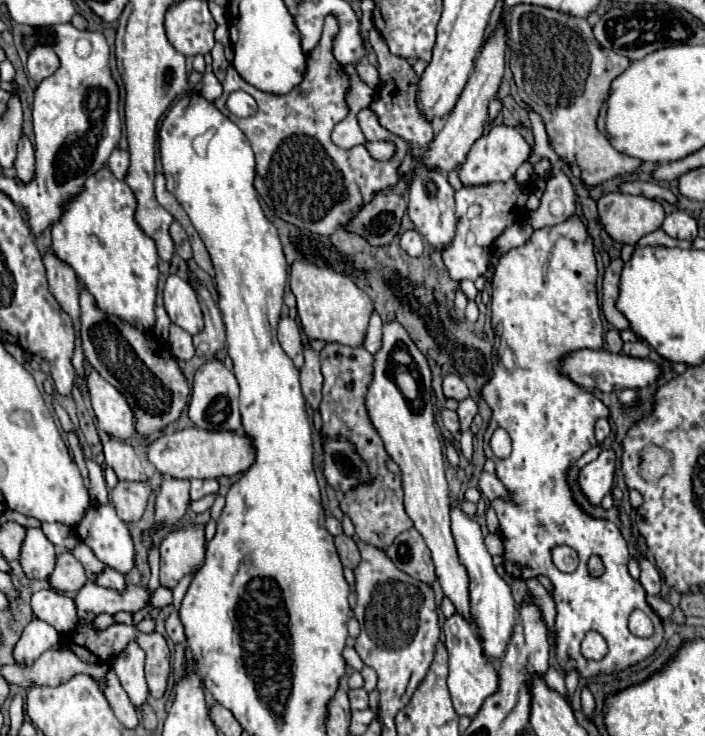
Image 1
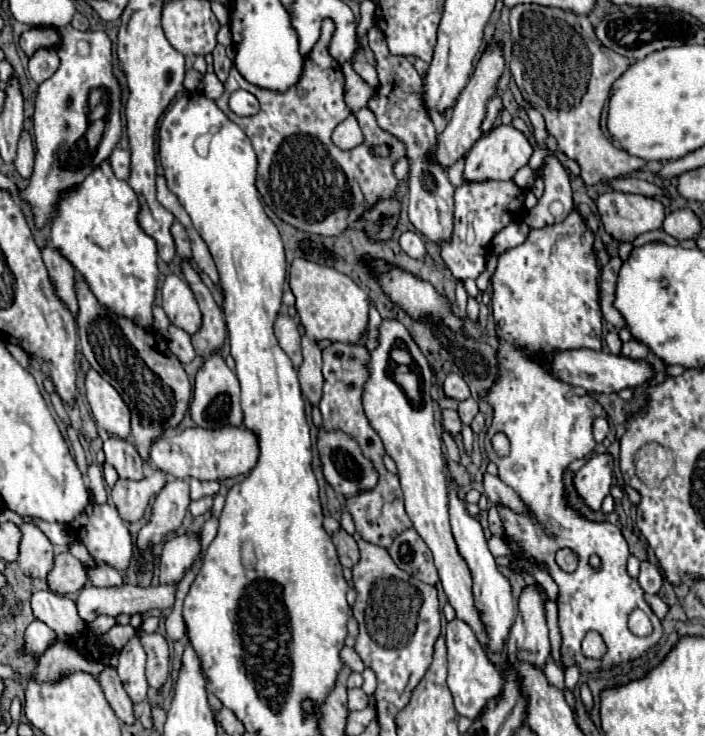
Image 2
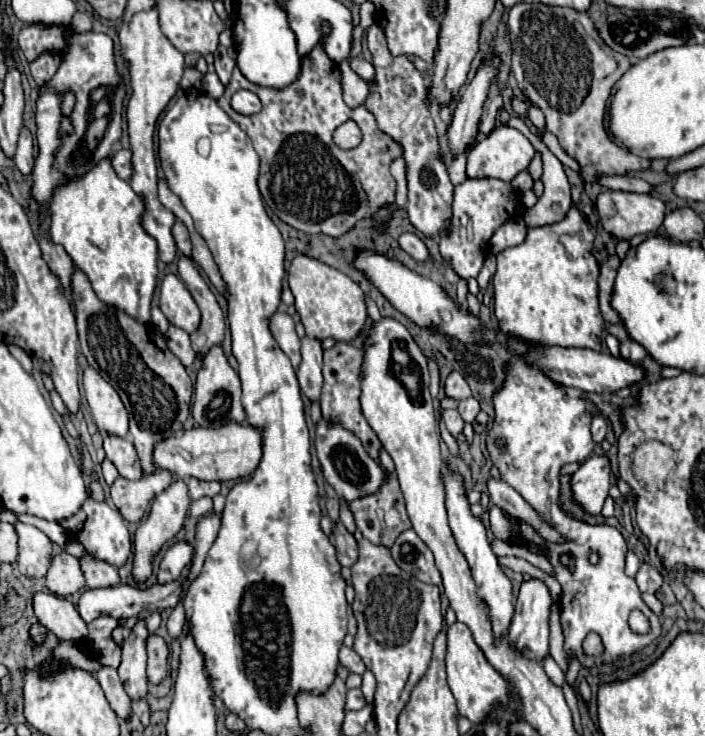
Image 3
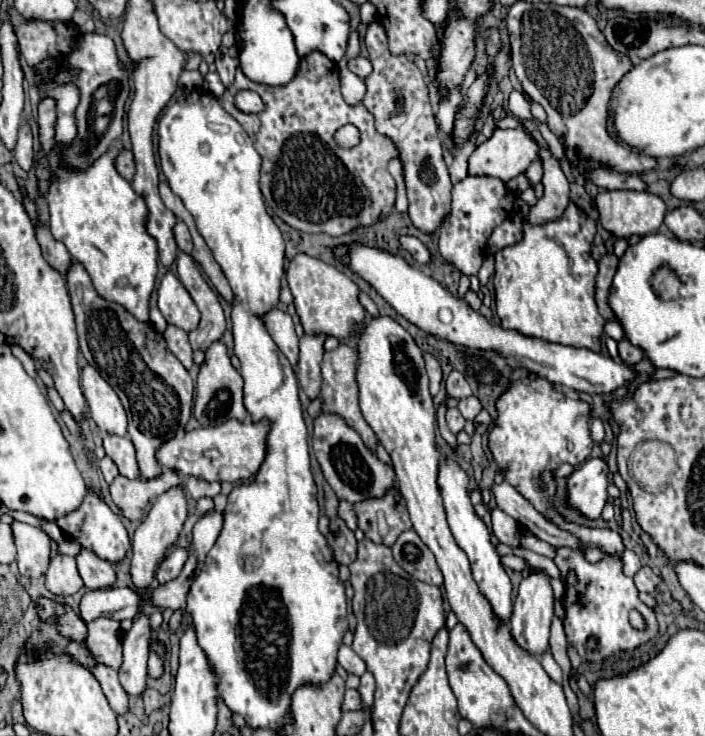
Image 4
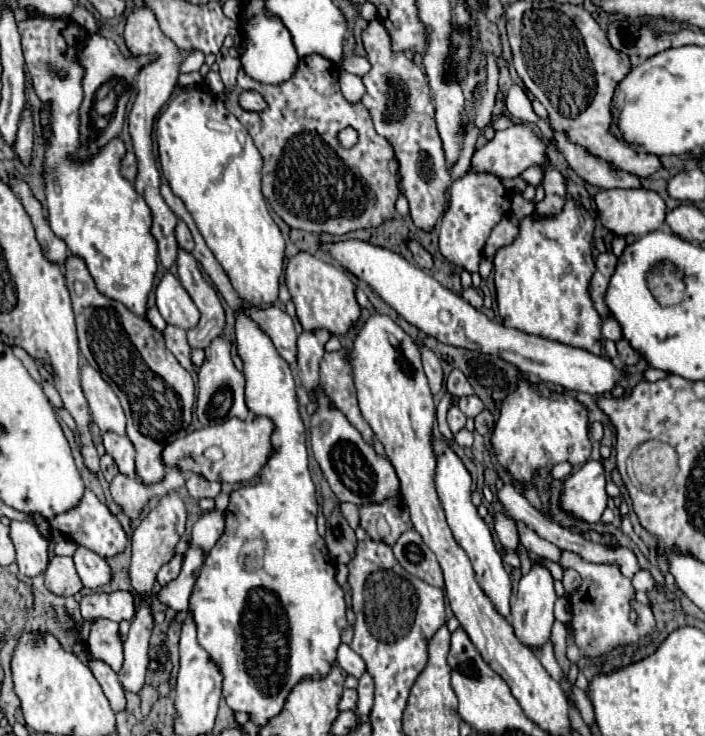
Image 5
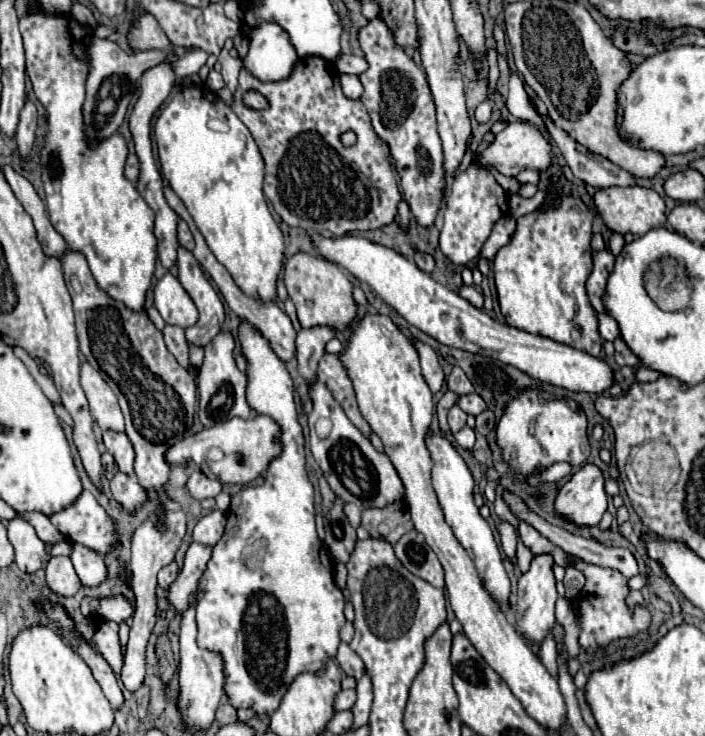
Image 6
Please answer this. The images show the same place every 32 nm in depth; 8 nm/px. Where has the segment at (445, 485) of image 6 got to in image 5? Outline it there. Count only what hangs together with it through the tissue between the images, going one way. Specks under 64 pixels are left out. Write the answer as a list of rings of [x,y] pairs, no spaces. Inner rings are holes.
[[[432,440],[432,450],[436,456],[436,474],[434,474],[434,484],[436,484],[436,492],[438,498],[442,502],[442,508],[446,512],[446,520],[448,526],[456,538],[456,542],[464,548],[464,552],[468,554],[468,558],[472,560],[476,578],[482,586],[482,590],[488,594],[488,598],[494,602],[496,610],[502,616],[510,614],[510,594],[512,594],[512,586],[510,586],[510,578],[502,566],[502,554],[498,552],[492,532],[488,528],[488,524],[478,516],[476,506],[472,504],[472,476],[466,470],[464,462],[456,456],[456,452],[452,452],[450,444],[446,440]]]

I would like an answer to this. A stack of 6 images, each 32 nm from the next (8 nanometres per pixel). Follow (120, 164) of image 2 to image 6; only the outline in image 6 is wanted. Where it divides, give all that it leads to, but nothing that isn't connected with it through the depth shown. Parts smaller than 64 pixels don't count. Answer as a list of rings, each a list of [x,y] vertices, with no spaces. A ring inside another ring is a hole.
[[[130,154],[130,156],[128,156],[124,174],[126,174],[126,178],[128,178],[130,182],[138,182],[138,176],[140,176],[140,162],[138,162],[138,156],[136,156],[136,154]]]

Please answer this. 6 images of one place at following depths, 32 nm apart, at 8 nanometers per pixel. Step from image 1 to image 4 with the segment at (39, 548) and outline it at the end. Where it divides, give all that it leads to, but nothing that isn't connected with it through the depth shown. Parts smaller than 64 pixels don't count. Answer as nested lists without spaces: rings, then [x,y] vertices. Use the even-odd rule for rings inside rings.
[[[12,522],[12,534],[18,548],[16,564],[22,576],[38,578],[46,572],[50,562],[50,538],[40,528]]]

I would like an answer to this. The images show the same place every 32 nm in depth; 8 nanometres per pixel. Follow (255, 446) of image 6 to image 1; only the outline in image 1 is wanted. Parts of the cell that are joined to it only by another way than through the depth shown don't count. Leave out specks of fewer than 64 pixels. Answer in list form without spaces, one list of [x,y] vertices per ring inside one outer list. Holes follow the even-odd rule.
[[[186,428],[170,436],[162,434],[148,446],[148,460],[164,476],[172,478],[220,478],[246,472],[256,460],[256,448],[252,448],[252,438],[246,432],[216,430],[208,432],[202,428]]]

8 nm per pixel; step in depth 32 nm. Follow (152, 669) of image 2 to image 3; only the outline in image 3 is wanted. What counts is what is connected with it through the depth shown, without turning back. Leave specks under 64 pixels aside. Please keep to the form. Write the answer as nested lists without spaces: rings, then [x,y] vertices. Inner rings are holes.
[[[150,634],[146,644],[148,644],[148,680],[158,684],[168,670],[168,646],[156,634]]]

